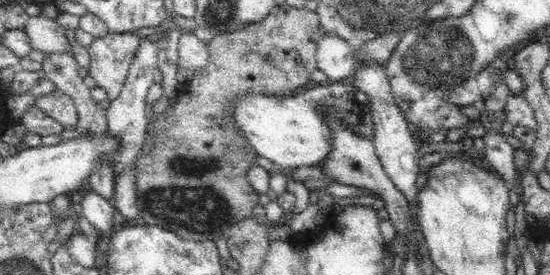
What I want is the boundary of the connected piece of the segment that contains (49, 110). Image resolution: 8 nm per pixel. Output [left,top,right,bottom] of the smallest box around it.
[34,88,79,128]

